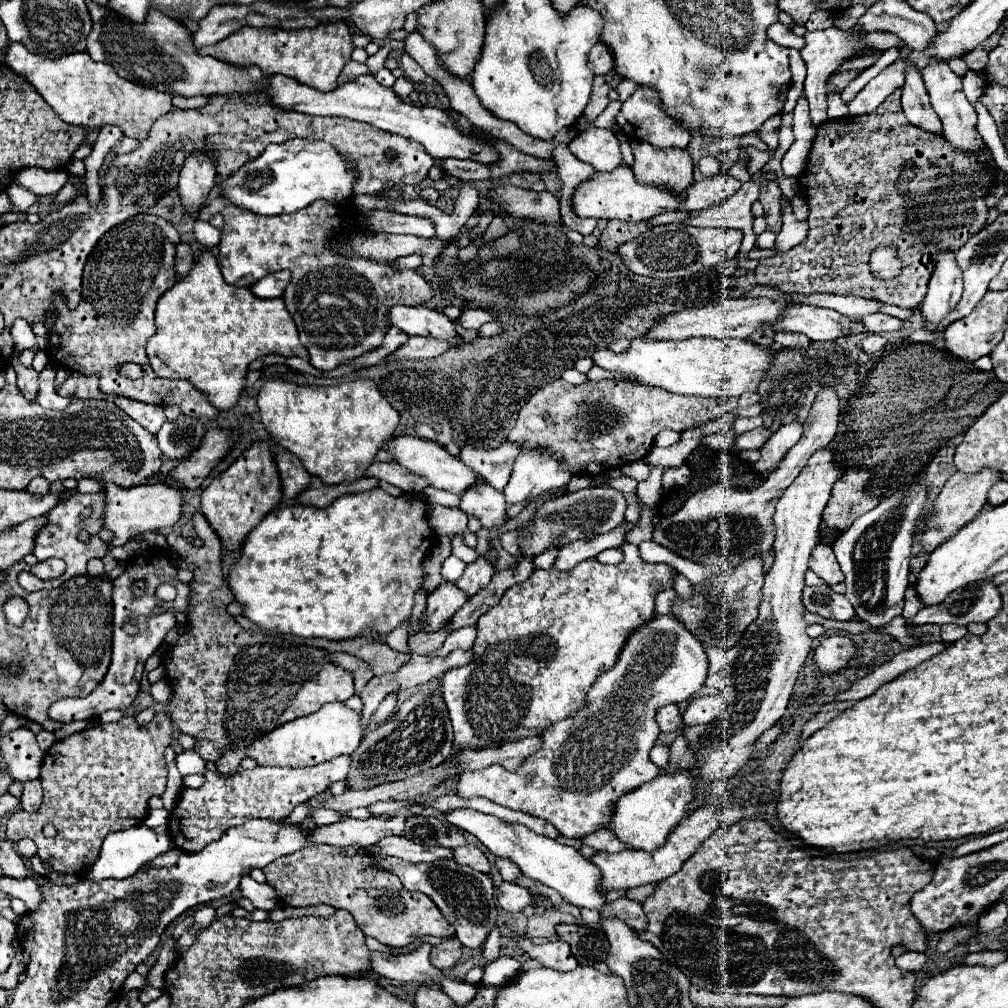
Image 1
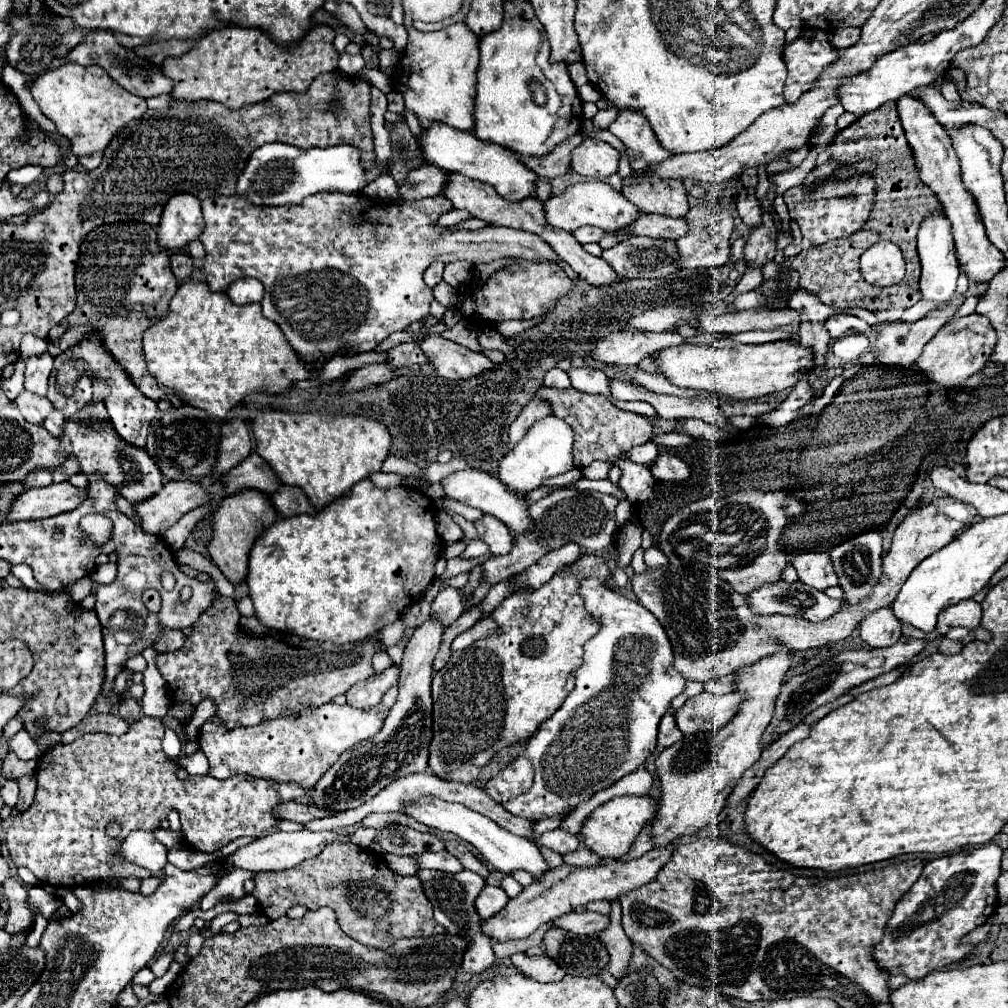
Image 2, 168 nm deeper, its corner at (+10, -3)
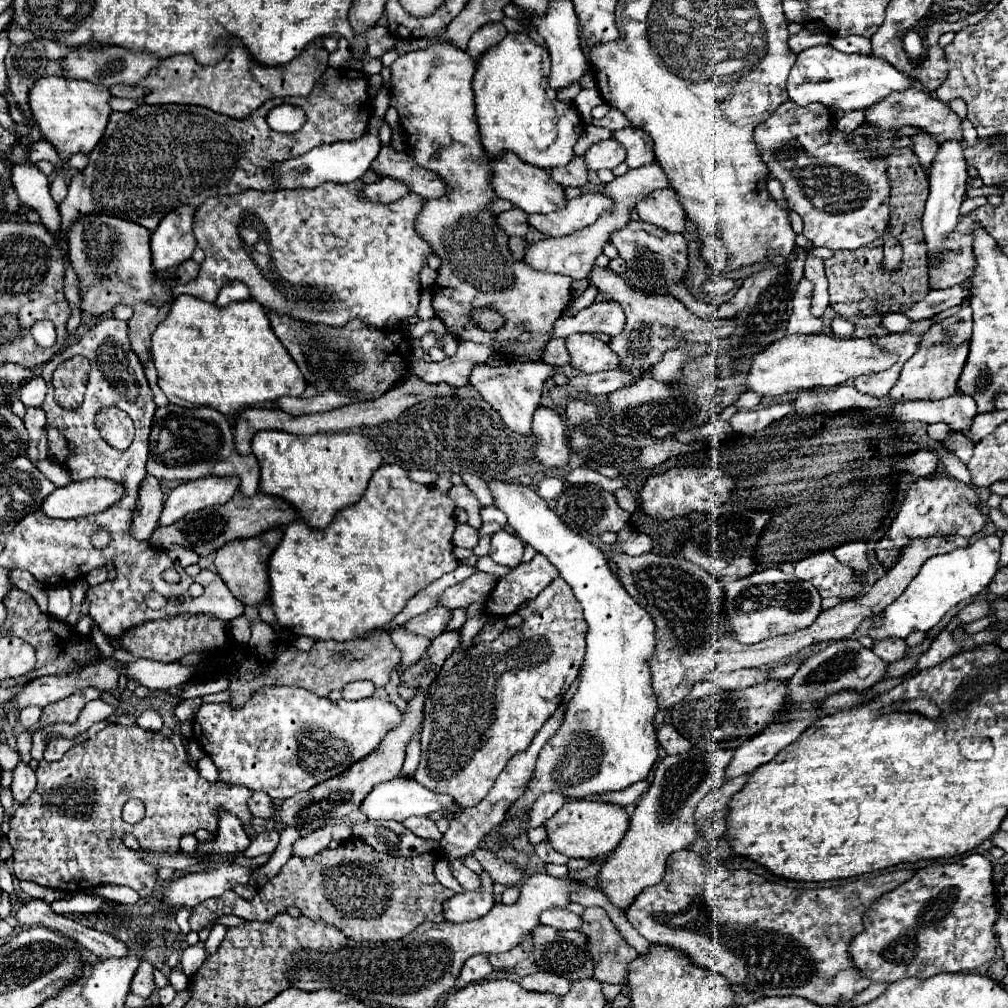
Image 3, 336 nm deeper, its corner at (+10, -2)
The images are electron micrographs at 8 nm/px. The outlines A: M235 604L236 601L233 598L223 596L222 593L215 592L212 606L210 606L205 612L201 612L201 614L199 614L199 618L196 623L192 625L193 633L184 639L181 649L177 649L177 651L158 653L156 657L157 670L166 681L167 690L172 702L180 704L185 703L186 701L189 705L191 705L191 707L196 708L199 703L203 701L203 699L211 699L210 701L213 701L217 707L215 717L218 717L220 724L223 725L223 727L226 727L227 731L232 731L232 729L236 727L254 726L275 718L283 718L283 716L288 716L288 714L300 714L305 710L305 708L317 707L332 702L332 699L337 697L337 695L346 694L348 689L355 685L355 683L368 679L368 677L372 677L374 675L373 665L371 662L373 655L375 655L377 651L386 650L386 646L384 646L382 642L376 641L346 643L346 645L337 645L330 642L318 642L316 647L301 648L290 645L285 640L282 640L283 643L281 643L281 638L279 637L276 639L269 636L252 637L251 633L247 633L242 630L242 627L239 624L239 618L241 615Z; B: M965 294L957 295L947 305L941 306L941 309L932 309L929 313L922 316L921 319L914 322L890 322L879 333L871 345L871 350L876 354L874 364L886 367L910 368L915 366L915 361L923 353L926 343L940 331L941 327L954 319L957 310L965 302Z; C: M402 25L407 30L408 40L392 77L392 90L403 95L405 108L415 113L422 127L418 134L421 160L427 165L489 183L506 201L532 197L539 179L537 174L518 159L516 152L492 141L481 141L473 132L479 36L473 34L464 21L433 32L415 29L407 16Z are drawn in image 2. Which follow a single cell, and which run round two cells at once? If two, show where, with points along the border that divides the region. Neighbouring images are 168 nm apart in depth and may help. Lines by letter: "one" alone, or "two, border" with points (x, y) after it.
A: one
B: one
C: two, border (422, 128), (429, 126), (433, 121), (439, 121), (458, 129), (472, 131)

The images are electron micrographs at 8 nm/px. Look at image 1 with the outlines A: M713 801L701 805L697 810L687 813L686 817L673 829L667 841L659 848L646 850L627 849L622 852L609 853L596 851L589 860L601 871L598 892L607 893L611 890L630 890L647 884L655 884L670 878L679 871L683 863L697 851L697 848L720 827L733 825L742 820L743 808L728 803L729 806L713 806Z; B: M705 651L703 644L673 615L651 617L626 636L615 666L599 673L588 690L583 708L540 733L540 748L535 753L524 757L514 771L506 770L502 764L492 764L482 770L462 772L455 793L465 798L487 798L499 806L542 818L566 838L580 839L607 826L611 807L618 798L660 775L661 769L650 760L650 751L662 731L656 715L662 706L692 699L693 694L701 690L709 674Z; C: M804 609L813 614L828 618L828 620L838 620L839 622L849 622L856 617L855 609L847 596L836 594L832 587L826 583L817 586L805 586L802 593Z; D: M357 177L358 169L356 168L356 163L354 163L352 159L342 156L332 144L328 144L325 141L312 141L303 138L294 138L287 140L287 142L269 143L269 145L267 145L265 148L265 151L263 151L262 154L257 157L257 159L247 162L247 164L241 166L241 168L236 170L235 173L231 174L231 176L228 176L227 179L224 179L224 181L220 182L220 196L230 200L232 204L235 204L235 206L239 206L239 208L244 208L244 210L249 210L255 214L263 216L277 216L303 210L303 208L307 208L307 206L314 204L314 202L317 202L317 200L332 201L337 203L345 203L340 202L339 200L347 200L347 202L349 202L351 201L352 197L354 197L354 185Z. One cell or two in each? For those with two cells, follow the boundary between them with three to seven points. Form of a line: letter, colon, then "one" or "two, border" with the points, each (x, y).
A: one
B: one
C: one
D: one

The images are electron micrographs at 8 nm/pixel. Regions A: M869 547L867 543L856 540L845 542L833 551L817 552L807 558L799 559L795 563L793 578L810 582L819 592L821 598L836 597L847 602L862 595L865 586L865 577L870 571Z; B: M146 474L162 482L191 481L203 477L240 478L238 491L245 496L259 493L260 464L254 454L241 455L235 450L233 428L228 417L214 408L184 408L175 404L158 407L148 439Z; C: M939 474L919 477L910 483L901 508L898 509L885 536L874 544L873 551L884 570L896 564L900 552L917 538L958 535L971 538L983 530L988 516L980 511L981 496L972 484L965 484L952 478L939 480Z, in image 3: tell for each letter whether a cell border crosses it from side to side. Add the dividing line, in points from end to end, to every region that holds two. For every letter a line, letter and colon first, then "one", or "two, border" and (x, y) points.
A: two, border (832, 551), (831, 553), (839, 561), (847, 564), (857, 573), (865, 575)
B: one
C: one

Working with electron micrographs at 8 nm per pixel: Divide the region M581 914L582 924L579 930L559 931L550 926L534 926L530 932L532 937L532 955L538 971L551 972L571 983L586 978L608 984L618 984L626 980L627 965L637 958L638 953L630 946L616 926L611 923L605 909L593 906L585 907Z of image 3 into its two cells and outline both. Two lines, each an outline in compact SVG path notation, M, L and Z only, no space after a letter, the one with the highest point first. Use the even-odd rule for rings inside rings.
M593 906L585 907L584 911L580 916L582 924L578 931L587 938L587 951L591 953L594 960L592 978L602 983L622 985L626 980L627 965L637 958L638 953L619 935L619 931L611 923L605 909Z
M534 926L530 932L532 937L532 955L538 971L551 972L571 983L593 977L594 960L587 951L587 938L579 931L559 931L550 926Z

